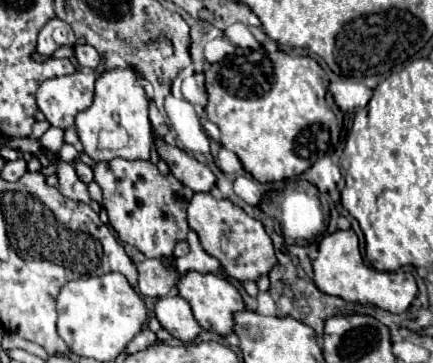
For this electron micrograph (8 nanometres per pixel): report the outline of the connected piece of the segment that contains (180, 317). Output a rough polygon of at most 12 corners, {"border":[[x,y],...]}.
{"border":[[159,298],[155,316],[181,342],[201,334],[189,302]]}

